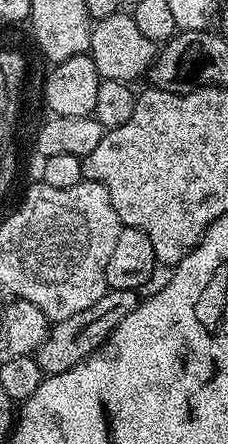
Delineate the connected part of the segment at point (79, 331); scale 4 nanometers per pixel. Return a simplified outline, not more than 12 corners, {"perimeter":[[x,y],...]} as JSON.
{"perimeter":[[112,288],[89,310],[54,321],[33,353],[44,377],[98,352],[139,305]]}

